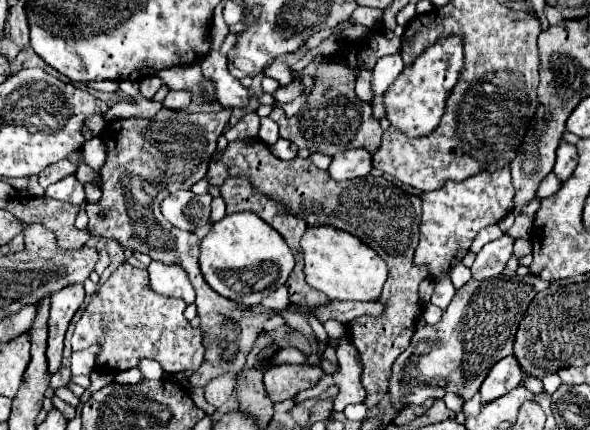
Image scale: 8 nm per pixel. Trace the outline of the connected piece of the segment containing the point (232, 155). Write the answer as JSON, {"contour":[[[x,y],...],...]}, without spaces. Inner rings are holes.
{"contour":[[[236,140],[230,142],[226,150],[212,156],[206,174],[208,184],[220,188],[226,178],[240,176],[248,178],[258,194],[284,204],[294,216],[306,220],[308,226],[332,226],[350,232],[386,260],[390,274],[384,284],[380,302],[388,304],[388,312],[384,312],[384,316],[378,320],[368,320],[368,316],[362,316],[360,320],[352,320],[352,324],[346,326],[348,336],[358,348],[364,364],[362,384],[368,390],[366,408],[372,408],[388,392],[390,368],[394,360],[408,348],[414,334],[412,322],[422,314],[422,306],[418,302],[418,284],[429,276],[429,272],[426,266],[416,266],[412,262],[414,248],[418,246],[418,224],[422,212],[420,196],[404,192],[384,176],[368,174],[364,178],[336,182],[328,176],[326,170],[316,168],[308,158],[276,158],[262,140]],[[368,378],[372,378],[372,388],[368,388]]]}

